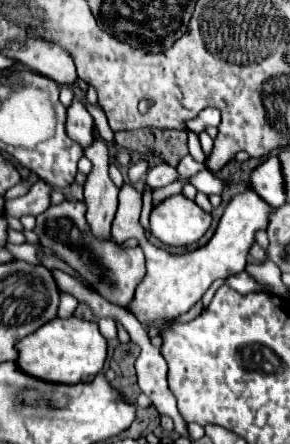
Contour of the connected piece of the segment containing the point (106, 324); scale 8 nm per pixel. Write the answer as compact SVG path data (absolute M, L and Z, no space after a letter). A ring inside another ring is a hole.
M99 318L97 324L99 324L99 332L103 334L103 338L111 340L111 338L117 336L117 326L115 326L115 322L111 318Z

